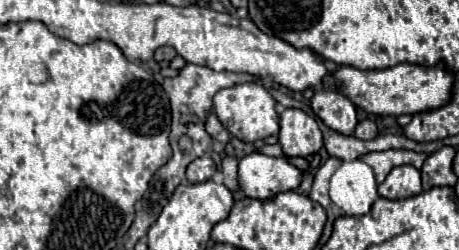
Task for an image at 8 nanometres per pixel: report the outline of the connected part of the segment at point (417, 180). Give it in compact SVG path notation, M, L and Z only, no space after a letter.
M399 166L389 172L385 182L379 186L379 196L397 200L397 198L409 198L419 194L421 188L421 172L411 166Z

